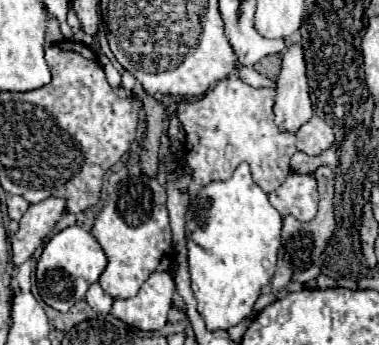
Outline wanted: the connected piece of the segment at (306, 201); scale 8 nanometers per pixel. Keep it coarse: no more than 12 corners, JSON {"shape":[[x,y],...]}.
{"shape":[[291,172],[269,196],[281,216],[311,222],[317,214],[313,174]]}

